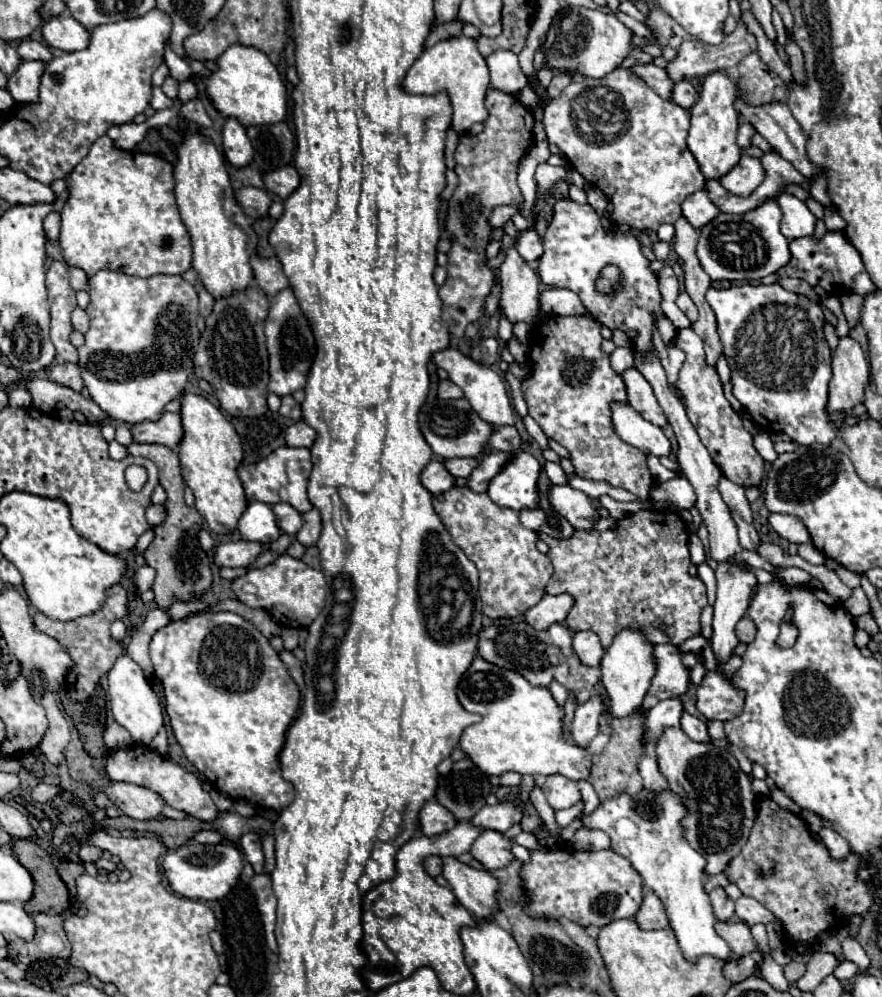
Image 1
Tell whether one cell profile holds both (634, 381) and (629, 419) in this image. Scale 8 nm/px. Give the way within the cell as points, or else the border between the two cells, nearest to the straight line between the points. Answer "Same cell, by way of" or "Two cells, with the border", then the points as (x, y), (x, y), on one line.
Two cells, with the border (628, 402), (645, 420), (662, 428)

